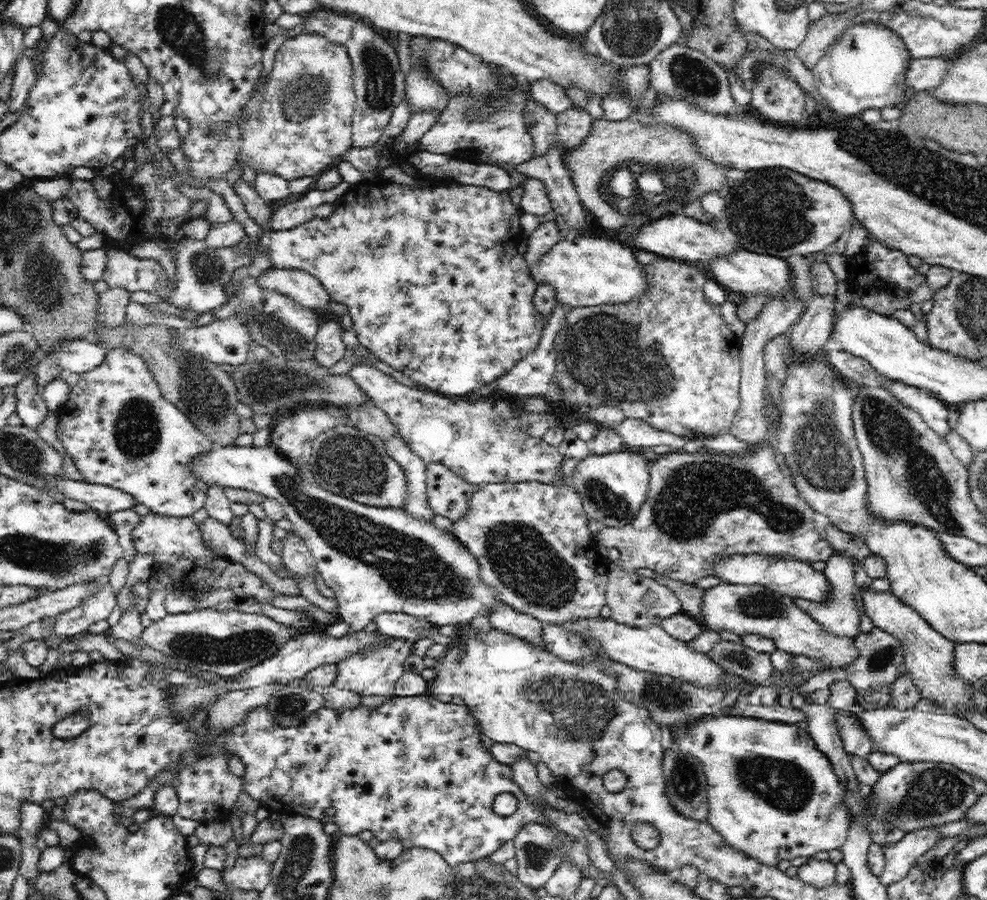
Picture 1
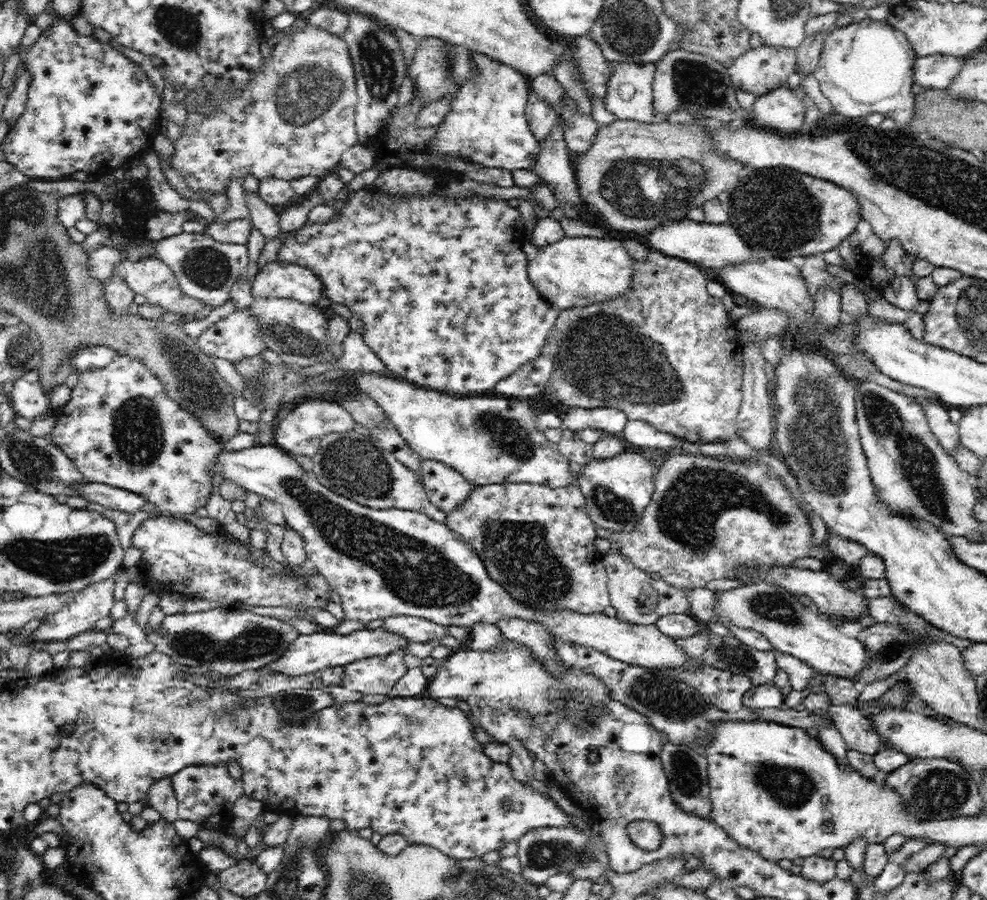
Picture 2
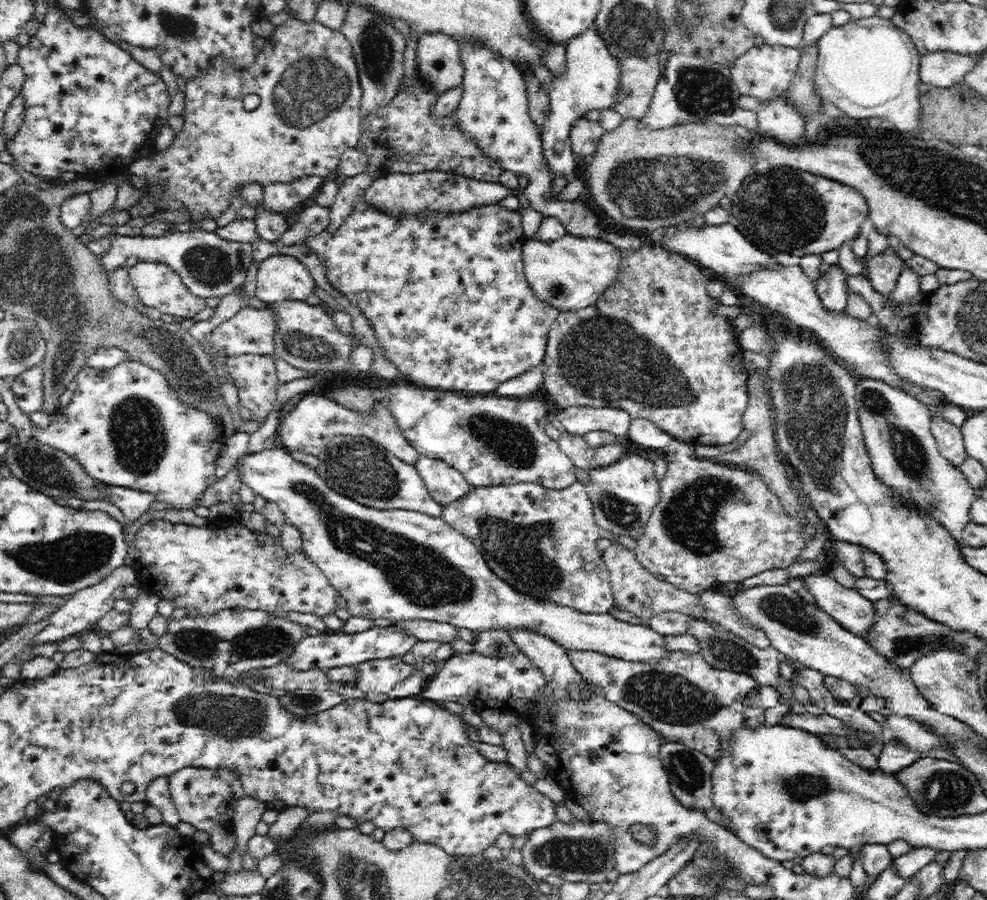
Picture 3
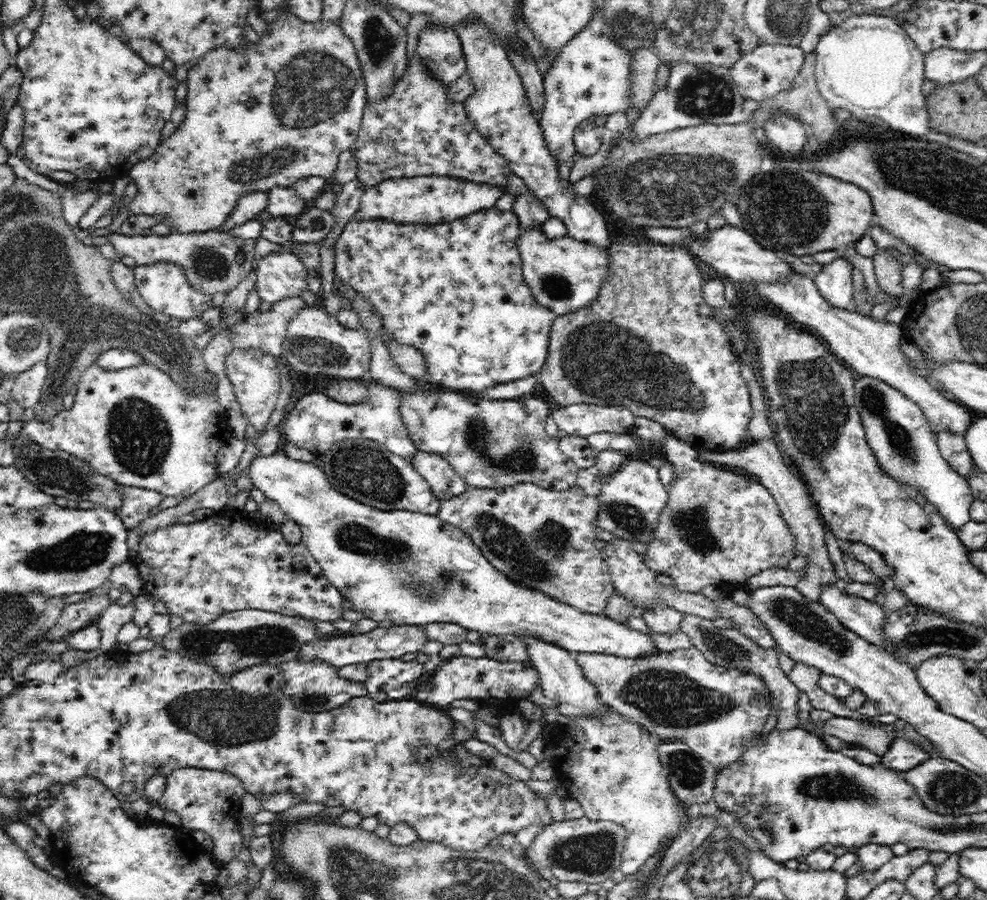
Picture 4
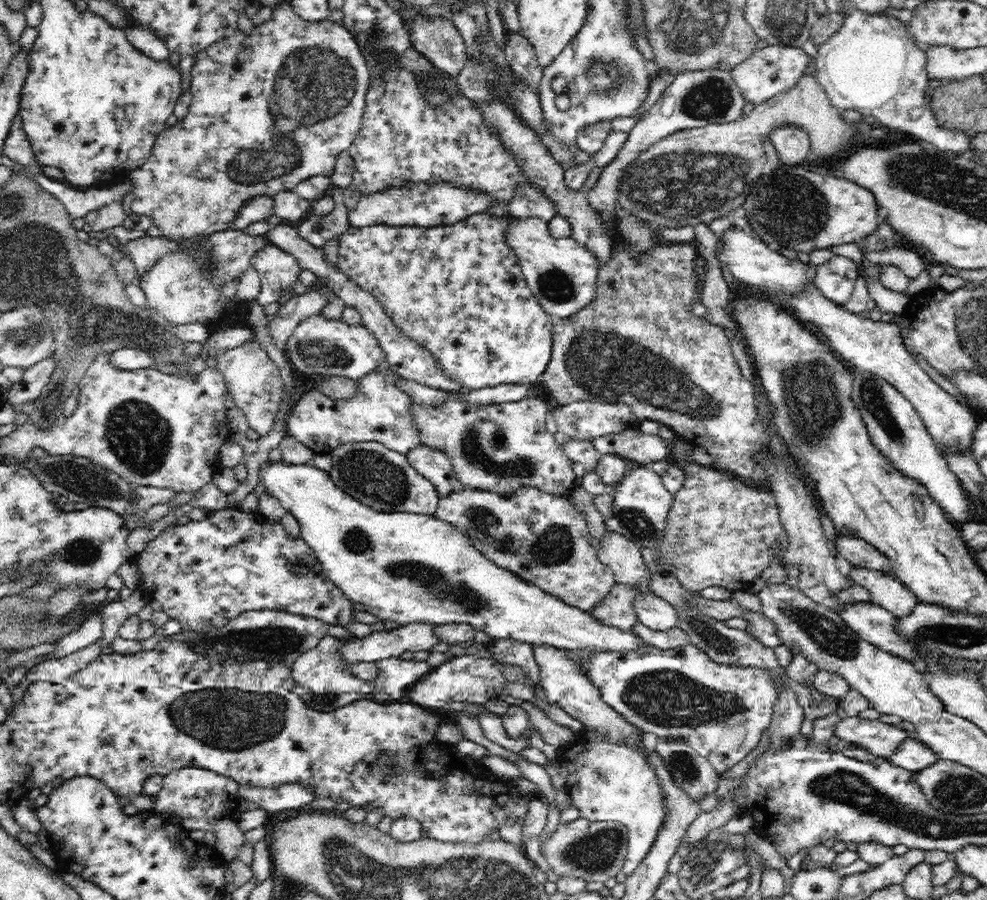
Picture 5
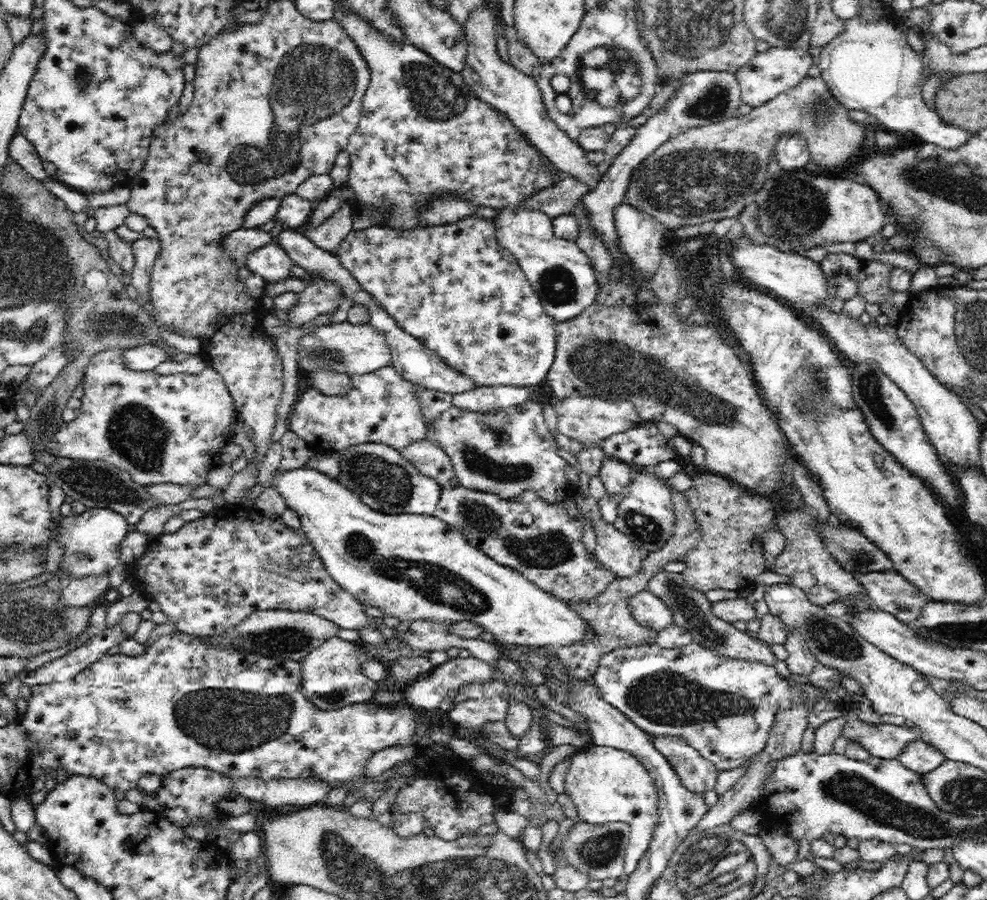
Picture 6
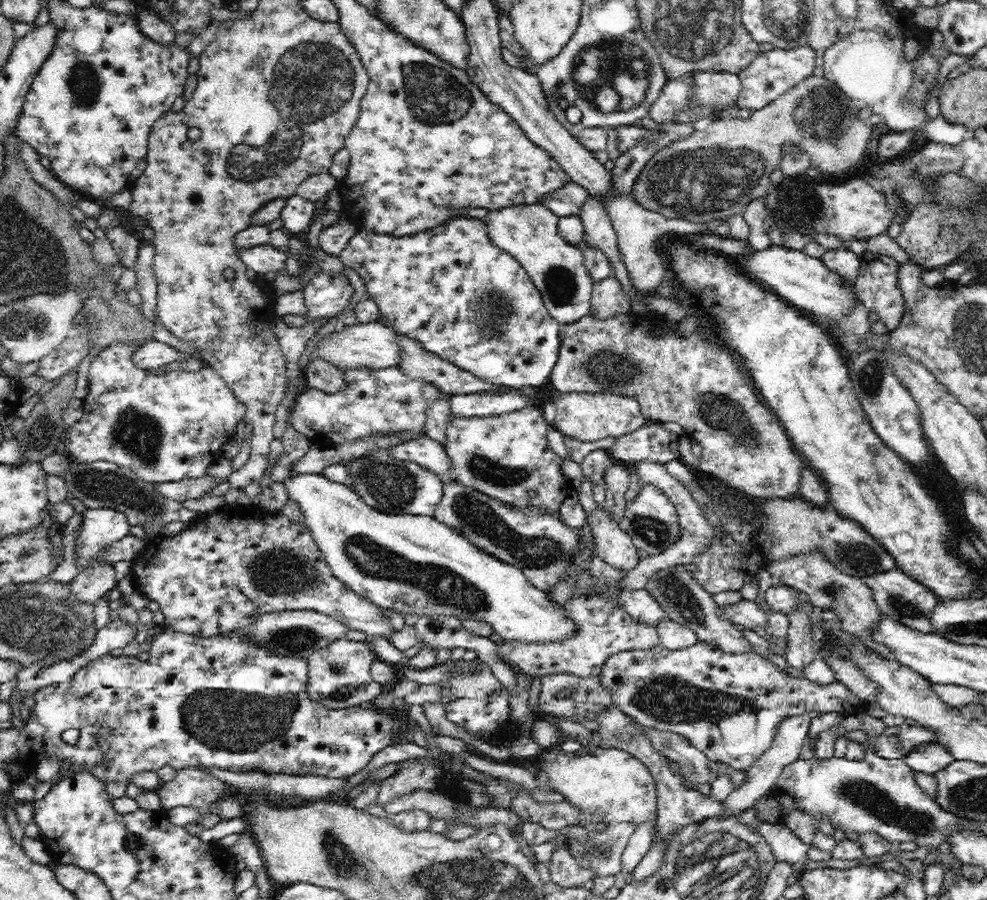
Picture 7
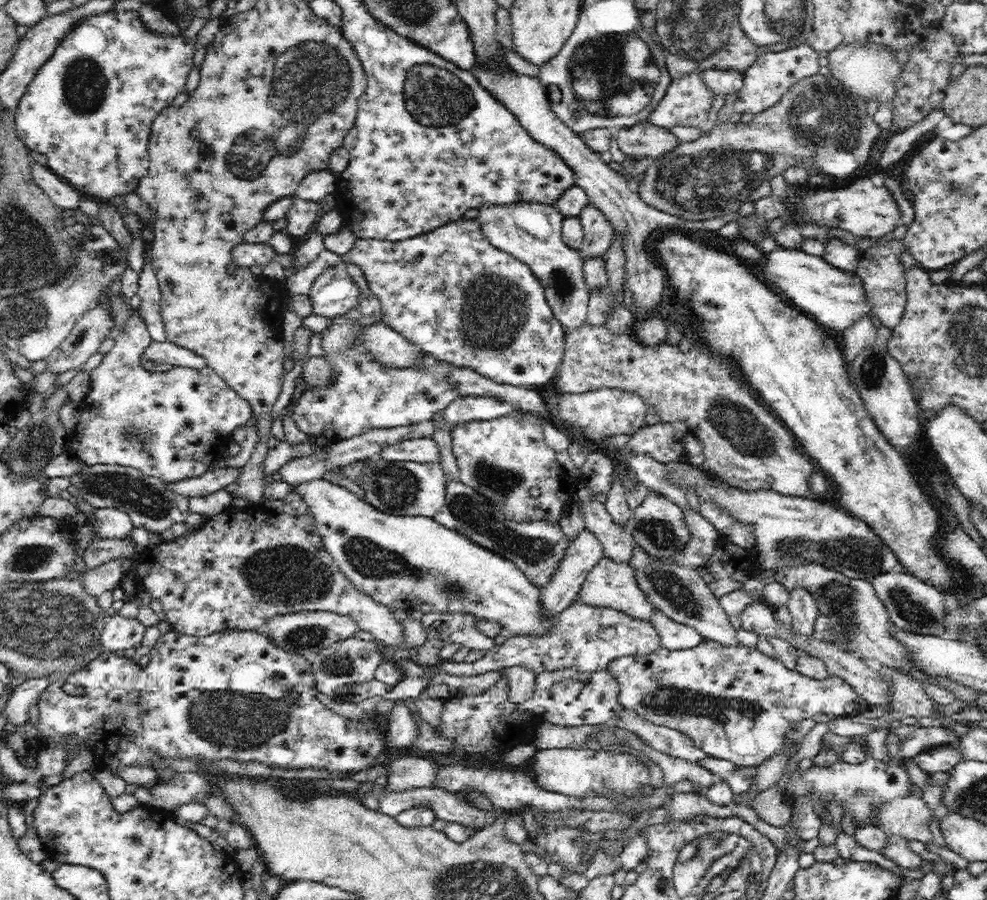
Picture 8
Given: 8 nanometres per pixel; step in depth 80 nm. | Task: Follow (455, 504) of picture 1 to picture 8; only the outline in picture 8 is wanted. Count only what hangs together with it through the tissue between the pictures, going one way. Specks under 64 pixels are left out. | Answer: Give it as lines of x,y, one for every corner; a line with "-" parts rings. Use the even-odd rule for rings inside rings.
417,438
382,446
379,455
388,461
428,462
439,458
439,450
433,438

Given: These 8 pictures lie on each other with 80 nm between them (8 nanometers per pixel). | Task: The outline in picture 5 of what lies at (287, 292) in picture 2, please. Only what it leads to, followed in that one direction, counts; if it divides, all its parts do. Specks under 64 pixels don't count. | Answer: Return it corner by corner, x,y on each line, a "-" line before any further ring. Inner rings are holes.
272,242
254,253
250,265
262,281
262,290
256,298
262,307
274,303
283,291
292,291
291,286
302,271
289,252

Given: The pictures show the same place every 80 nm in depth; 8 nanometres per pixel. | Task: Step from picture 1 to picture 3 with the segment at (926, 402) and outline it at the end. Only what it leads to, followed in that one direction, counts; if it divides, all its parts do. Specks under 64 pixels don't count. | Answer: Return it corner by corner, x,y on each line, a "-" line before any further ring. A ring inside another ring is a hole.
934,419
931,421
931,431
935,435
940,454
953,467
961,470
961,466
966,462
968,456
960,428
956,428
942,419

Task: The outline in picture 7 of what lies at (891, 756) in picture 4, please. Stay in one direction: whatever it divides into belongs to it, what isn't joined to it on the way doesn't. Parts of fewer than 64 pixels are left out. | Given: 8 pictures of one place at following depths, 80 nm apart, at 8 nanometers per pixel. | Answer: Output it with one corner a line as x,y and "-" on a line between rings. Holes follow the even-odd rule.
939,743
926,744
918,748
918,752
912,752
906,760
913,771
935,776
948,769
950,764
954,764
956,755
951,749

